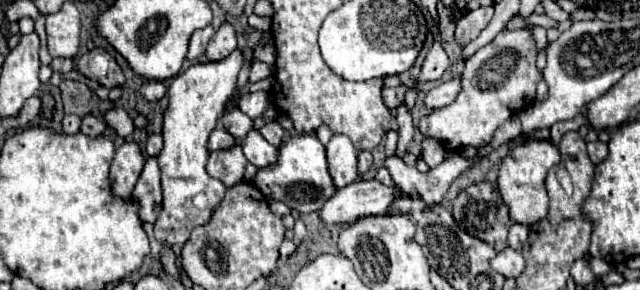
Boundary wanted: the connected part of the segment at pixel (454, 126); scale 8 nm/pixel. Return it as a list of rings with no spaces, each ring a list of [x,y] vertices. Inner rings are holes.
[[[502,29],[494,41],[466,59],[466,69],[462,73],[464,89],[456,101],[422,117],[420,131],[424,137],[440,139],[446,149],[470,145],[480,151],[490,145],[496,129],[534,101],[536,85],[542,81],[542,73],[536,67],[536,53],[538,49],[530,29]]]

